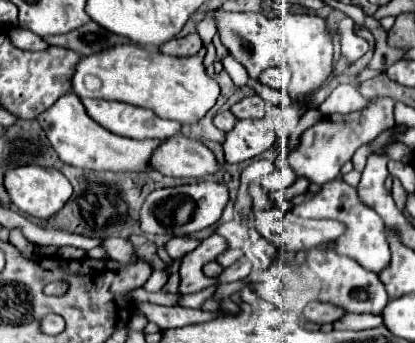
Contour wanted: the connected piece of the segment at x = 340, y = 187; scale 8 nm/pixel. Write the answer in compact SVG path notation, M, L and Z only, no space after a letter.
M335 178L327 184L323 184L319 188L319 192L315 192L309 200L303 200L297 206L297 214L301 214L303 218L333 218L337 222L343 222L345 236L341 236L341 240L333 240L329 244L333 244L333 248L337 248L337 252L341 252L341 256L347 256L347 254L353 256L353 260L357 260L363 268L369 268L371 272L381 272L389 264L389 244L385 238L385 224L383 224L381 216L371 206L363 204L357 196L357 190L349 184L345 184L341 178Z

